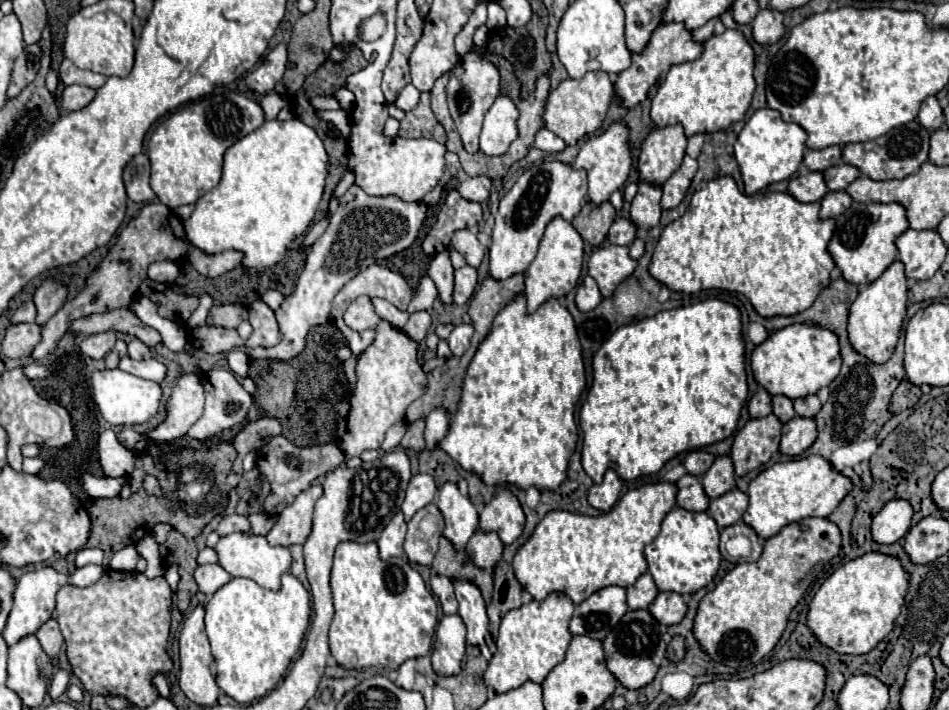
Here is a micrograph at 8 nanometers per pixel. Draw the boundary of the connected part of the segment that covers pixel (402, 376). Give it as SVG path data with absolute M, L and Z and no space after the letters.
M369 296L353 300L345 312L345 324L349 328L377 328L375 342L357 362L357 392L349 394L349 398L337 406L337 444L347 458L353 458L381 446L385 432L403 420L407 406L425 392L427 374L417 364L417 342L381 320Z

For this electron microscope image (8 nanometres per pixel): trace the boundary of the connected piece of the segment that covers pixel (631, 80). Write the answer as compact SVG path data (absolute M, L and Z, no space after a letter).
M681 22L661 24L655 30L655 34L651 36L645 52L643 54L633 54L631 66L627 70L623 70L617 78L617 94L623 98L623 106L633 108L639 102L643 102L649 88L659 80L659 76L665 70L669 70L673 64L683 64L683 62L697 60L701 56L701 52L703 52L703 42L695 42L693 34L685 28L685 24L681 24Z

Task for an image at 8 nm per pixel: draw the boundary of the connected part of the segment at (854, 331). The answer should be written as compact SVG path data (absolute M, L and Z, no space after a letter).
M895 260L875 282L865 286L849 312L849 342L857 352L881 364L891 358L907 314L907 278L901 260Z

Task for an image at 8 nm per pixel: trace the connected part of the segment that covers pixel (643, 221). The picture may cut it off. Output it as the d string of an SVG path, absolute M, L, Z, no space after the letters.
M639 182L639 192L631 202L631 216L637 218L633 220L637 230L649 230L659 224L659 220L655 220L661 216L659 202L661 202L661 188Z

